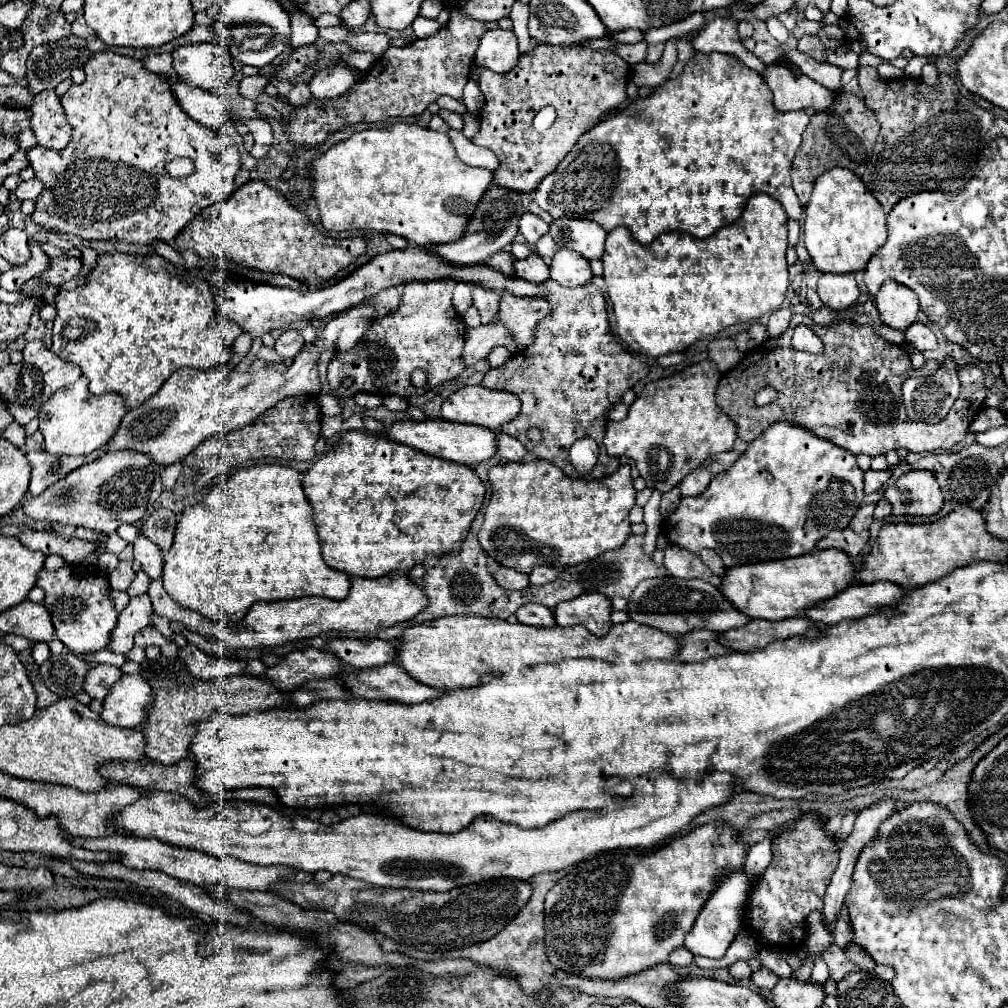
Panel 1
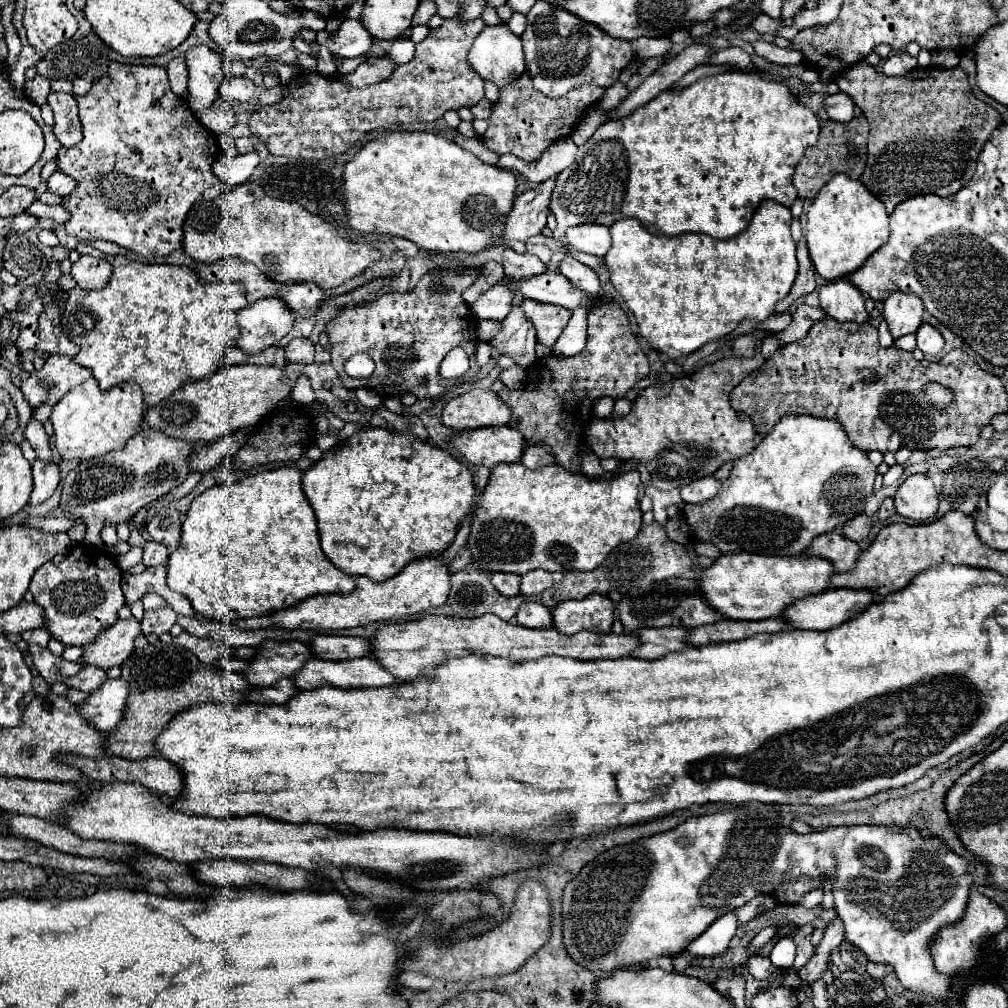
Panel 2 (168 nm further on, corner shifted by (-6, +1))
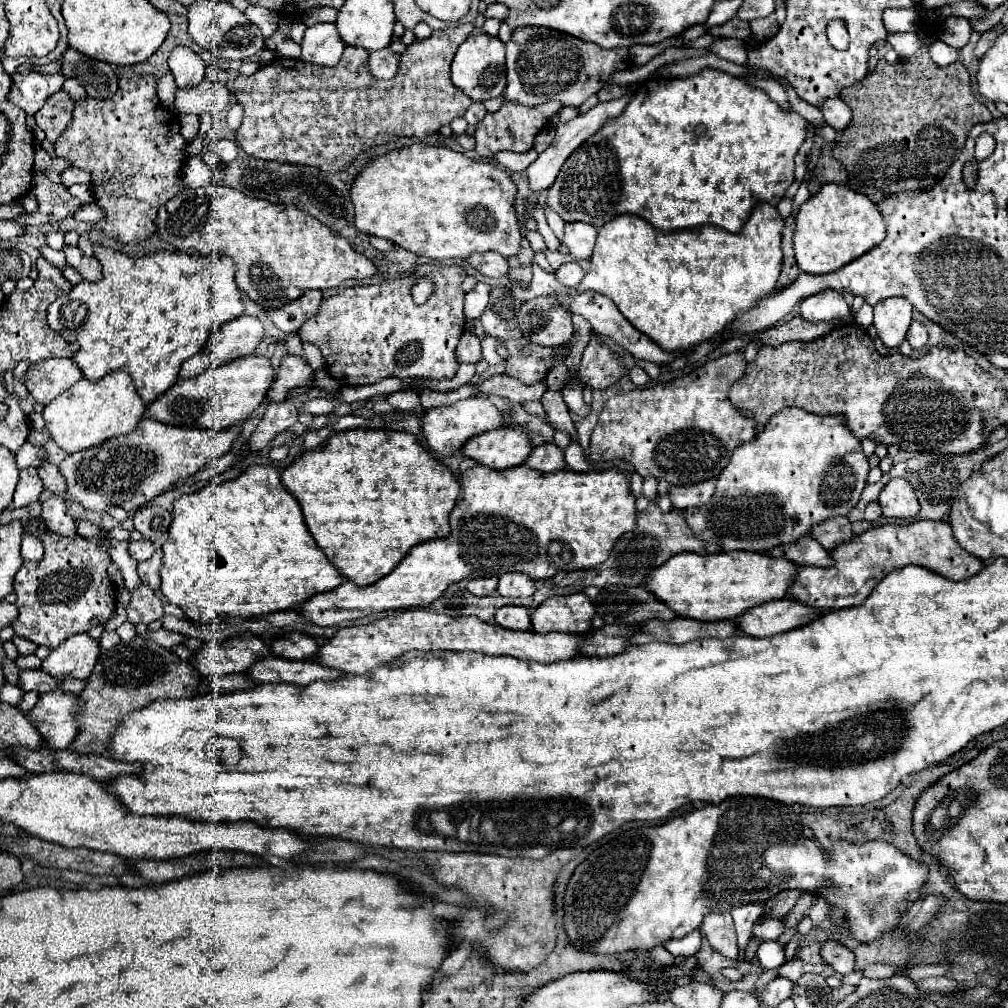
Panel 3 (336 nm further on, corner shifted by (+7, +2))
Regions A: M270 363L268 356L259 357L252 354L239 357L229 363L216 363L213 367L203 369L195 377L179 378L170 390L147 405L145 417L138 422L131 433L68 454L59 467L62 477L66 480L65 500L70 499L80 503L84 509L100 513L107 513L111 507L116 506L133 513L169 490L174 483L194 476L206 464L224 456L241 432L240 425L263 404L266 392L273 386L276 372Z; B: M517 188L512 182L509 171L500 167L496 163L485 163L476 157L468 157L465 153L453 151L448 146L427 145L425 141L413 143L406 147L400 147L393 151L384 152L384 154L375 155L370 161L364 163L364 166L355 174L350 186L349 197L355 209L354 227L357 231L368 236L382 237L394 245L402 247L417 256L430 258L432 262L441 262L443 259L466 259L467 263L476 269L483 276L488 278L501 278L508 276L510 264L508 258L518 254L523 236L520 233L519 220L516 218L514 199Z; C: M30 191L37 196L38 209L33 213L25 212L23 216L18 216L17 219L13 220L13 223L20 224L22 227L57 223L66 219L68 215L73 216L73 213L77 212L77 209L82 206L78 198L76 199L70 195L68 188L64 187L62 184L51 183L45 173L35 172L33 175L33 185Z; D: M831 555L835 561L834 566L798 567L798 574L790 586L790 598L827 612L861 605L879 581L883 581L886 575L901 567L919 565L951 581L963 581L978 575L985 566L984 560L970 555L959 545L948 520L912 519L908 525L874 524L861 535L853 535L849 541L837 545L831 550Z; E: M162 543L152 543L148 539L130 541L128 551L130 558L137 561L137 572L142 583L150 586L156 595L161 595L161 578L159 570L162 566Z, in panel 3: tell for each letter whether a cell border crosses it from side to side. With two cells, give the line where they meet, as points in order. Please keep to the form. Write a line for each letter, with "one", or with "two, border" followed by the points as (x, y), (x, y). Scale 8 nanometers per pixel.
A: two, border (145, 417), (154, 418), (174, 426), (212, 428), (216, 430), (239, 425)
B: two, border (507, 258), (497, 251), (487, 250), (485, 252), (473, 252), (466, 259)
C: one
D: one
E: two, border (155, 543), (154, 552), (146, 560), (137, 562)

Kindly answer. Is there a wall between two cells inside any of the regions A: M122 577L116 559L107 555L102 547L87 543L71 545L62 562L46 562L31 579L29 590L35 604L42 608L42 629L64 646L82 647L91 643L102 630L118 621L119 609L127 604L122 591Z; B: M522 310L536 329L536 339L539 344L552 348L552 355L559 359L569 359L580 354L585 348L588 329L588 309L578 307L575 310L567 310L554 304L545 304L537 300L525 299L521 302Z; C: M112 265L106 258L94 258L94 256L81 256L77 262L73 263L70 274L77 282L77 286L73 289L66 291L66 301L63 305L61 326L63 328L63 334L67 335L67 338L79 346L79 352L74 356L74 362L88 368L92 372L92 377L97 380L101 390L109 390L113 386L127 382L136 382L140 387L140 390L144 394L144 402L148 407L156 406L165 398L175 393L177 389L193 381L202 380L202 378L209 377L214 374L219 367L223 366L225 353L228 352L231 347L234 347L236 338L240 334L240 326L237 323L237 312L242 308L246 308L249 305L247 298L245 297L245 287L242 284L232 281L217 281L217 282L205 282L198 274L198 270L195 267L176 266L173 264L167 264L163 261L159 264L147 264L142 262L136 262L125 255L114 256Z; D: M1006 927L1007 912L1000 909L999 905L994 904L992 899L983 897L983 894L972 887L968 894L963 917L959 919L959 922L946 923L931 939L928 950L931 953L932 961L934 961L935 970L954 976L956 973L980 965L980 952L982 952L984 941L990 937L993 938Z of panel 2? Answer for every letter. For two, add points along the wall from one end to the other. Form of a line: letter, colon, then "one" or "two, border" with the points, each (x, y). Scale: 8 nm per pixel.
A: one
B: two, border (572, 310), (570, 318), (552, 347)
C: two, border (112, 265), (109, 280), (102, 288), (86, 289), (77, 285)
D: one

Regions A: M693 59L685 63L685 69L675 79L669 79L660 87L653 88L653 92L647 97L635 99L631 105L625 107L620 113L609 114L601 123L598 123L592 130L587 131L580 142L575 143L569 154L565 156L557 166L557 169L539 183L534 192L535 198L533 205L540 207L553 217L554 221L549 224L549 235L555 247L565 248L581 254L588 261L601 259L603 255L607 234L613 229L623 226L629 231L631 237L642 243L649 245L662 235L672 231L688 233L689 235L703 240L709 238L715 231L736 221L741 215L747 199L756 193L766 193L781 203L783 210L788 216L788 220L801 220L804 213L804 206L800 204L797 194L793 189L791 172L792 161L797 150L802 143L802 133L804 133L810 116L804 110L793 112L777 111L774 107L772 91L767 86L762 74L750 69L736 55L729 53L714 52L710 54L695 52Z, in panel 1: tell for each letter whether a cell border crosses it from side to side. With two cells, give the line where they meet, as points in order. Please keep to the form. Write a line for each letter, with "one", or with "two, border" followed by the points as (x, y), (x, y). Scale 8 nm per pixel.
A: two, border (554, 219), (560, 216), (588, 218), (597, 222), (608, 231)

